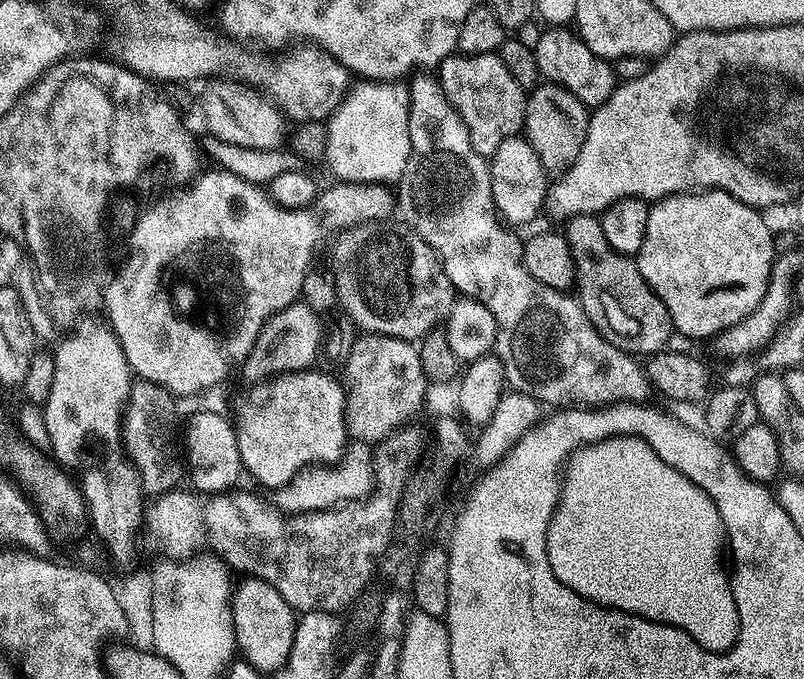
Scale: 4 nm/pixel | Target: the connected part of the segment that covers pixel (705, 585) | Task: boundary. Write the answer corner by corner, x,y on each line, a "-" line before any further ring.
612,436
576,449
562,472
559,499
546,534
546,554
554,578
582,598
669,624
682,630
698,646
727,652
740,633
730,572
724,569
726,533
712,499
674,466
666,466
652,445
636,436

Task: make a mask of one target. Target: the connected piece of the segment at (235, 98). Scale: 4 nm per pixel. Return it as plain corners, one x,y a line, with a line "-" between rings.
216,78
204,92
200,100
200,112
204,115
204,124
209,133
222,142
232,143
234,146
253,148
254,150
270,150
279,148
285,143
285,117
279,108
263,91
255,87
247,88
236,80

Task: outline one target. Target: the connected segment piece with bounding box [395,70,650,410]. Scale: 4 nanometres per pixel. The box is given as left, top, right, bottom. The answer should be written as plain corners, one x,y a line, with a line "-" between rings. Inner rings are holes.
420,70
407,81
406,87
410,158
398,181
400,192
398,188
395,193
398,216
435,250
457,293
472,296
494,314
497,331
494,353
505,364
507,387
533,396
541,405
553,404
551,407
556,410
647,401
650,385
645,369
641,365
639,368
636,365
639,363
629,353
602,338
581,308
579,299
572,297
571,300
568,292
559,292
538,282
538,278
526,270
521,237
516,237
512,233
515,231
502,223
502,217
496,211
489,161
474,150
466,122
462,122
450,98
446,98
446,90
442,90
439,79

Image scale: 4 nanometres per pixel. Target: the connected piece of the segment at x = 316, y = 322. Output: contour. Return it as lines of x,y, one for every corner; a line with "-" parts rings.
303,302
291,304
280,312
275,312
262,326
250,354
242,365
242,373
248,382
263,382
285,372
303,372
311,369
316,360
316,352
322,348
321,317
310,311

